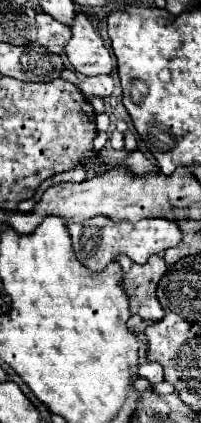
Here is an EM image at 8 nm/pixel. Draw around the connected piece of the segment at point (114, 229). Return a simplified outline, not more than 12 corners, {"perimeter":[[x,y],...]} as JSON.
{"perimeter":[[175,220],[69,222],[75,256],[103,270],[117,254],[145,264],[181,242]]}

